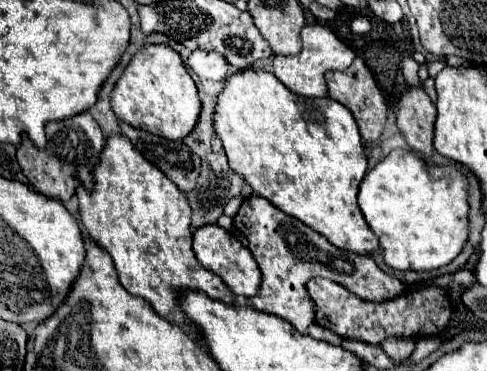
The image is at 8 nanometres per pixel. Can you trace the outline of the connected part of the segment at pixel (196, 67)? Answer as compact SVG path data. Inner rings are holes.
M195 50L189 58L189 68L205 80L225 80L227 78L227 60L219 52Z

